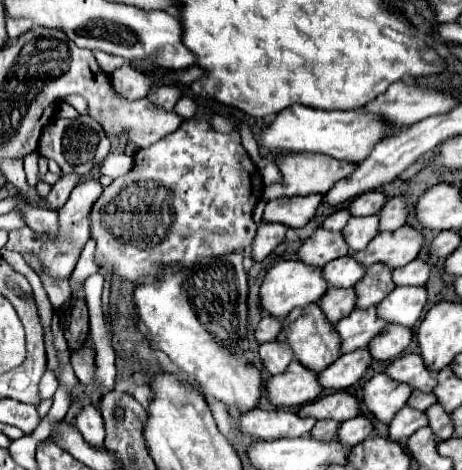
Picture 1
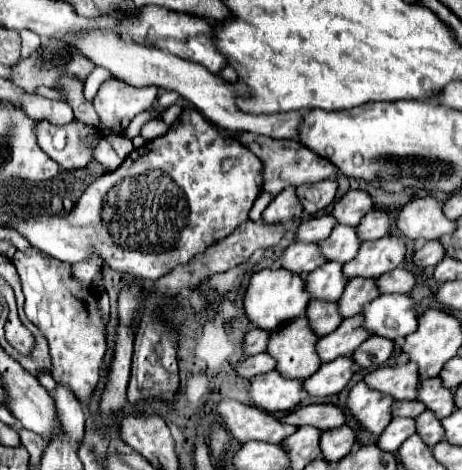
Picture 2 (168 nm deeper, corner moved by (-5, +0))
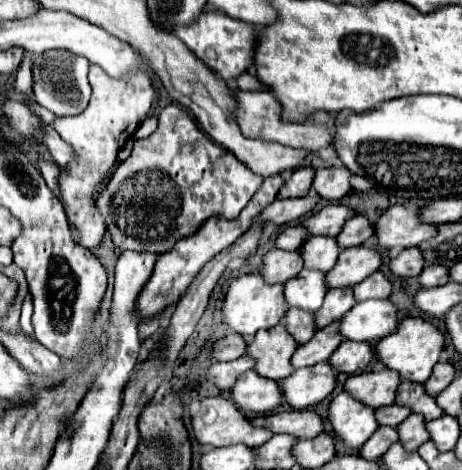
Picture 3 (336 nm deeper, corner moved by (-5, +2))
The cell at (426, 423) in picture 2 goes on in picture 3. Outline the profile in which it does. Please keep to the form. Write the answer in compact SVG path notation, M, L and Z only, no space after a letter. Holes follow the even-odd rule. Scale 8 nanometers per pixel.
M410 414L406 422L398 426L400 430L400 442L402 446L408 446L408 450L418 450L424 442L430 440L430 434L426 430L426 420L422 414Z

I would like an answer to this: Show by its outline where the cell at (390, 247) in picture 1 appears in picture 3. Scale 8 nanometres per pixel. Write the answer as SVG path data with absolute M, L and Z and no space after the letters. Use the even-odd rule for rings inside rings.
M354 246L342 250L336 266L326 274L328 288L356 286L382 266L382 254L368 246Z

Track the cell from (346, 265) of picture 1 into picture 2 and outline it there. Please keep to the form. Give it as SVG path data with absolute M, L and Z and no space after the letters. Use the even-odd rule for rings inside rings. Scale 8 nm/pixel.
M326 262L304 276L306 292L312 300L336 302L342 296L346 282L348 278L342 274L342 264L338 262Z

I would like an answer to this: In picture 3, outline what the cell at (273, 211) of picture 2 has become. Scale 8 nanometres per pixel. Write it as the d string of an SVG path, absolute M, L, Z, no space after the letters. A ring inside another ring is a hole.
M298 168L288 180L286 184L280 188L278 198L304 198L308 196L310 188L312 188L312 178L314 178L314 170L312 168Z

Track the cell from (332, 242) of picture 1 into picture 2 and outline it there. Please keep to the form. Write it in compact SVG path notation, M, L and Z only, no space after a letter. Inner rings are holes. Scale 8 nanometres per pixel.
M294 242L290 244L282 256L280 256L280 266L294 272L294 274L308 274L314 268L322 266L326 260L318 248L318 244L304 244L304 242Z

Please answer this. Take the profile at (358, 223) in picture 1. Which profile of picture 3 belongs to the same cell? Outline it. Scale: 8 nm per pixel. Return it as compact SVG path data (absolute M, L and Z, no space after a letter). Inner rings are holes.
M312 236L306 246L302 246L302 258L304 268L316 268L322 272L328 272L340 256L342 248L336 240L336 236Z

